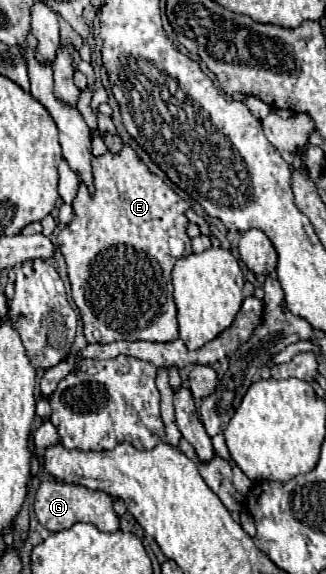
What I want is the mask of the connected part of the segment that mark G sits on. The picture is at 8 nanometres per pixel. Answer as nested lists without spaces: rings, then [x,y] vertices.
[[[43,481],[37,490],[35,497],[35,515],[43,527],[49,531],[61,531],[69,529],[75,523],[91,523],[101,531],[117,531],[119,529],[119,517],[113,511],[113,499],[99,491],[89,491],[79,485],[67,485],[59,481]]]

